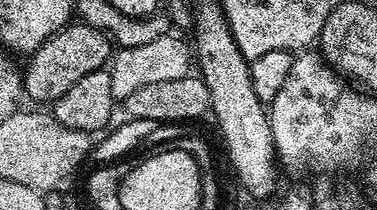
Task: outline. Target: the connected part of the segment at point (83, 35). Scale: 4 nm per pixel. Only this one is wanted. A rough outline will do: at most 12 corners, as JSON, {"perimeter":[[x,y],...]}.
{"perimeter":[[69,23],[24,65],[23,92],[54,103],[105,68],[112,38]]}

